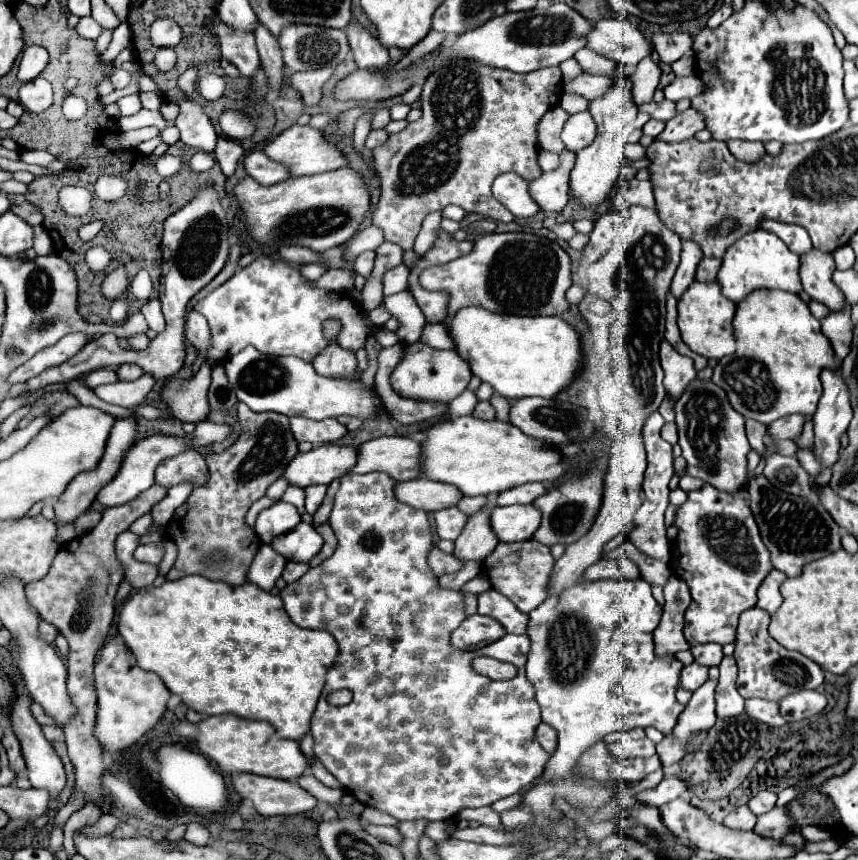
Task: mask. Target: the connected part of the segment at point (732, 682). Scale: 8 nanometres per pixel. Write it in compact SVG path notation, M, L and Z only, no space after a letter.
M724 657L720 663L720 679L716 687L718 717L736 717L744 713L744 699L736 691L736 663L734 657Z

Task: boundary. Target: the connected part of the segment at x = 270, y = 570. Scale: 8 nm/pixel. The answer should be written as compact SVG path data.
M262 545L250 565L248 581L256 583L260 589L270 591L274 587L276 579L282 575L286 563L288 561L280 553L276 553L270 545Z

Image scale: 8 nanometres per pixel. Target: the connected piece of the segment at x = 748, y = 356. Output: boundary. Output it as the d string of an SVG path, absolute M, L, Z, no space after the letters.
M758 289L752 297L744 297L744 301L736 303L736 313L732 319L734 325L734 339L736 351L728 357L718 359L712 381L722 387L728 395L730 405L744 417L756 419L764 425L772 421L800 413L800 415L814 415L818 399L822 395L820 371L824 367L836 367L834 351L826 337L820 333L820 321L812 317L808 305L794 293L780 293L776 289Z

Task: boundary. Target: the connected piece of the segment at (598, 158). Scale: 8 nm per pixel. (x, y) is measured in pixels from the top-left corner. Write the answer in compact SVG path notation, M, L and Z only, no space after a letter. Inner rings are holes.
M618 65L612 87L602 97L596 97L594 101L590 101L590 113L598 125L598 133L592 145L576 153L576 163L570 173L570 189L584 207L596 207L614 189L620 175L620 165L624 159L624 145L628 143L630 133L634 131L638 105L632 99L632 81L628 77L626 65Z

